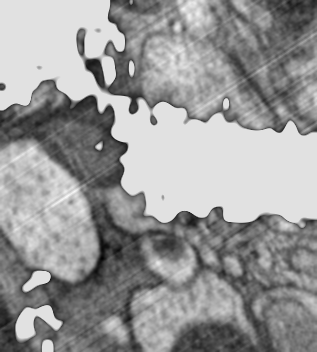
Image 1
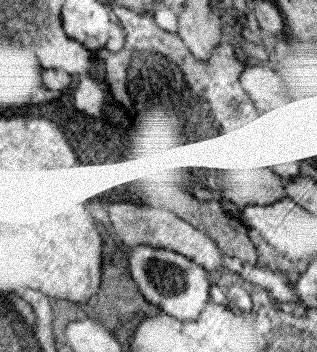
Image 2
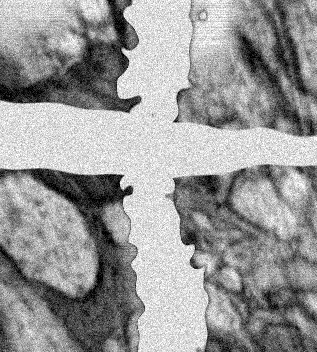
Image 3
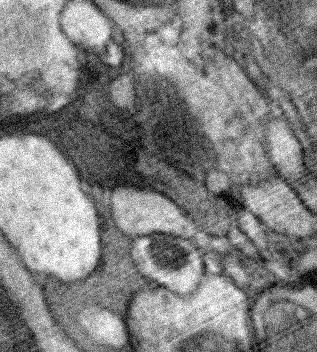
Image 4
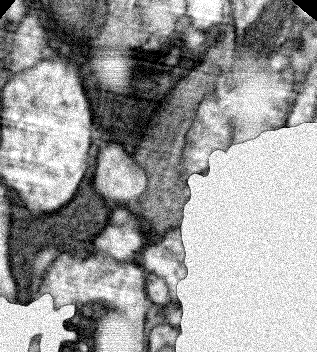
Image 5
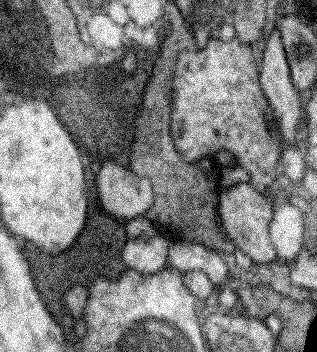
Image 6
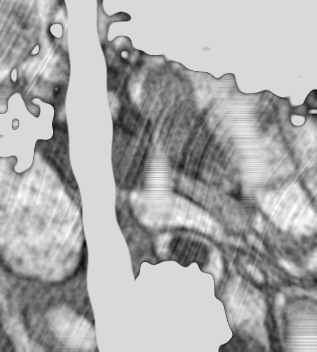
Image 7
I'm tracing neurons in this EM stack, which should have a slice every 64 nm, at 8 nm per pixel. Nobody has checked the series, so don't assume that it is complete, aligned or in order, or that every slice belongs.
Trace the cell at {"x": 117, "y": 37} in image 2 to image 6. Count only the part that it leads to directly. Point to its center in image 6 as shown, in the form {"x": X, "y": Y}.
{"x": 148, "y": 39}

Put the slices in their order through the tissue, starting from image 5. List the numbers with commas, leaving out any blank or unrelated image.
5, 6, 3, 1, 4, 7, 2

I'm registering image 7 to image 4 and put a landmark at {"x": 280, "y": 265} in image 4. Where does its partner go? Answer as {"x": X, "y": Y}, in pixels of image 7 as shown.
{"x": 290, "y": 263}

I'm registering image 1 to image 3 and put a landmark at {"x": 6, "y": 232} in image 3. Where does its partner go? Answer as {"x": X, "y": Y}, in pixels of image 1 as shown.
{"x": 8, "y": 215}

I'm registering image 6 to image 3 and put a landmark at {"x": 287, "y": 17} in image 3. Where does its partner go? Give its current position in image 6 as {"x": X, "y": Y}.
{"x": 316, "y": 100}

